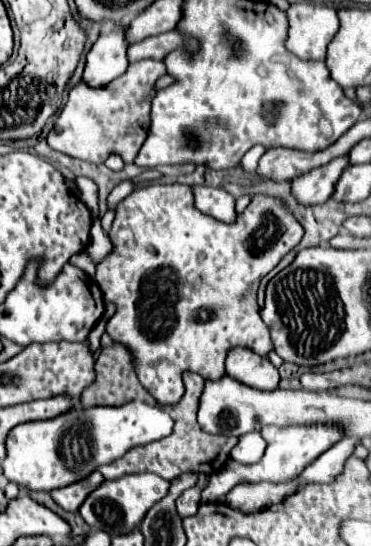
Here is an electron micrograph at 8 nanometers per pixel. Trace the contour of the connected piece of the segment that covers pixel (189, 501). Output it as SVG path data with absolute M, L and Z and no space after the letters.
M197 474L197 484L187 488L179 498L177 498L177 514L181 518L185 516L191 516L197 512L197 506L199 506L199 498L201 498L201 490L209 484L209 476L207 474Z

